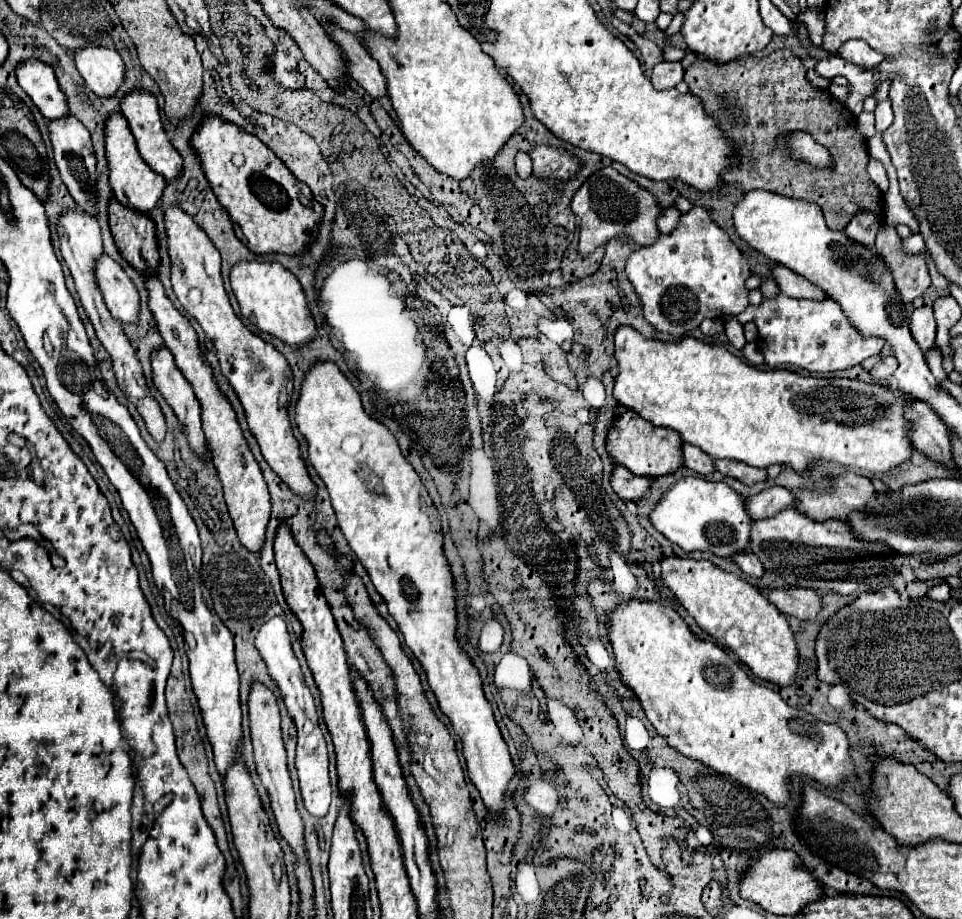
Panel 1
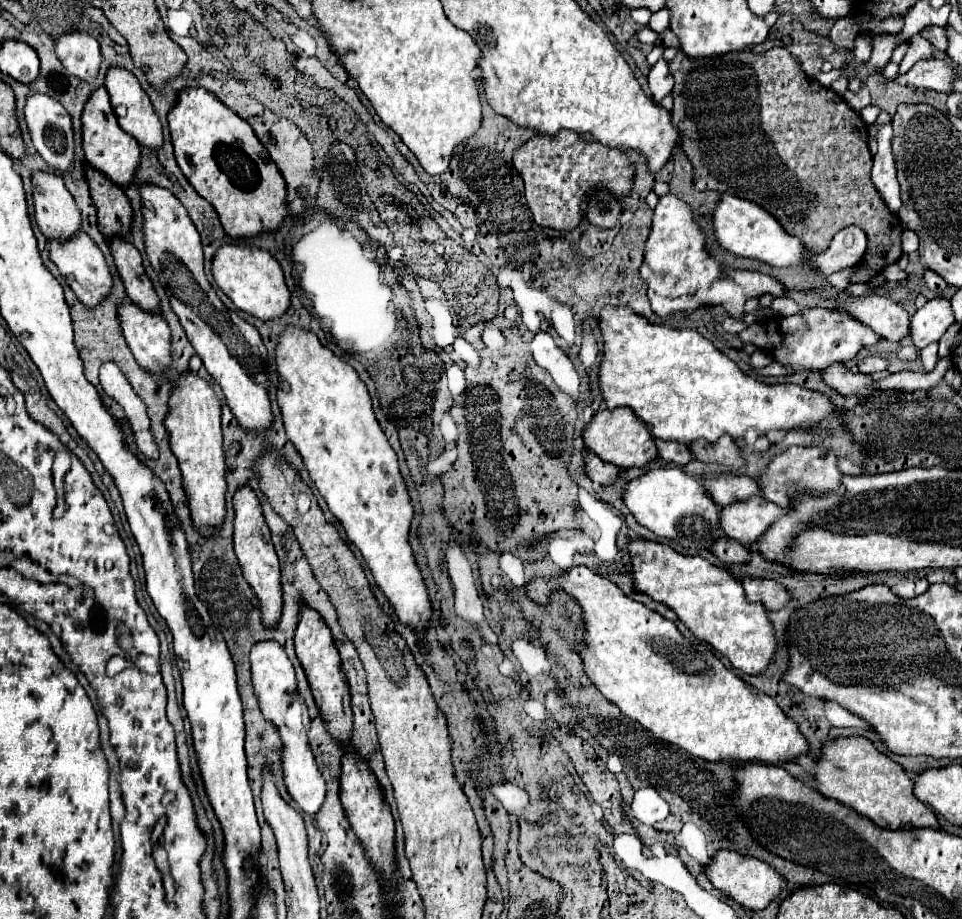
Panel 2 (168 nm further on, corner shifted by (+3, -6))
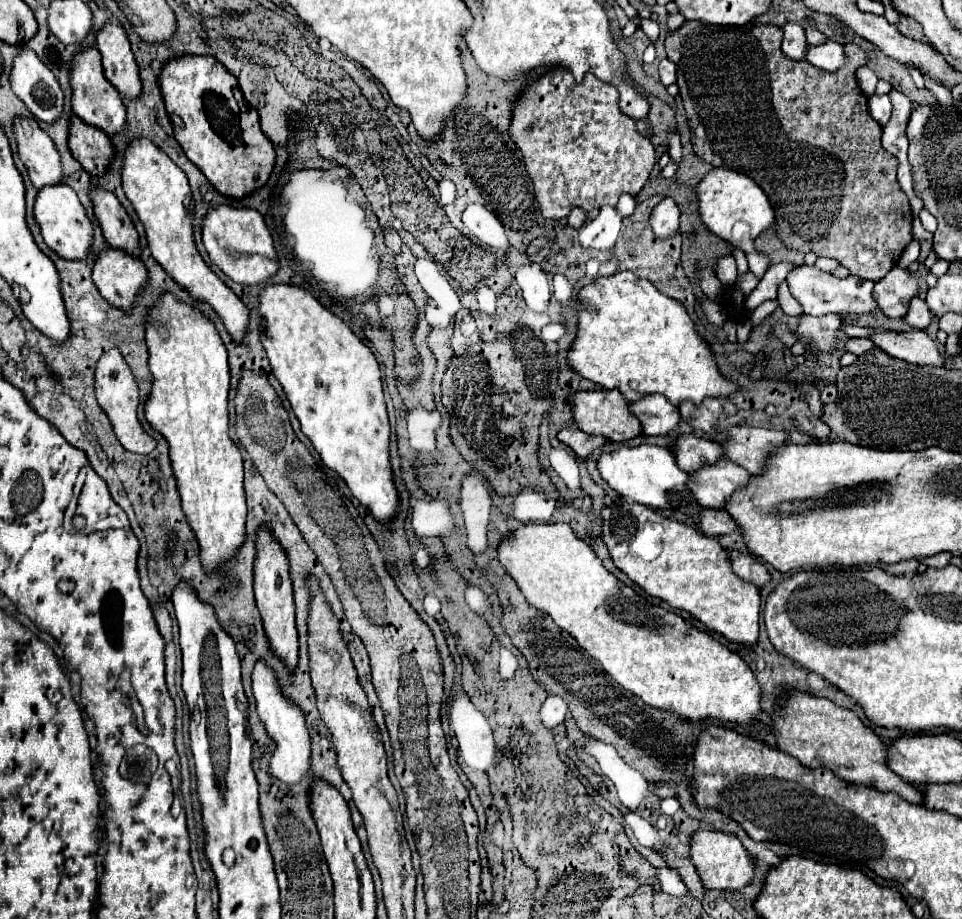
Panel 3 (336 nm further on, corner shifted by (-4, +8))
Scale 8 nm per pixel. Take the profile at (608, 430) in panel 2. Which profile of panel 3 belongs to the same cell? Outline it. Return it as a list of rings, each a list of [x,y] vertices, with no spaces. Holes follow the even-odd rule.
[[[599,390],[599,392],[577,392],[573,398],[573,418],[585,434],[605,436],[613,442],[627,442],[641,436],[643,426],[629,410],[629,402],[617,390]]]

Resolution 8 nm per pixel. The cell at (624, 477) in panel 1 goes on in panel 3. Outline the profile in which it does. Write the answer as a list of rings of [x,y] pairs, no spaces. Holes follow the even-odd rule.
[[[565,428],[557,434],[557,438],[569,446],[581,460],[585,460],[589,454],[593,454],[595,450],[601,450],[607,444],[607,438],[603,436],[589,436],[585,432],[581,432],[579,428]]]

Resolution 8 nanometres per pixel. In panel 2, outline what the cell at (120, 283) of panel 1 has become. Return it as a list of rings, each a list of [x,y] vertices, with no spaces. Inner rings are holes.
[[[78,230],[78,234],[74,234],[74,238],[68,238],[68,240],[48,240],[46,248],[48,248],[50,260],[58,266],[58,270],[64,276],[66,284],[80,298],[80,302],[84,306],[88,306],[88,308],[98,306],[100,300],[110,292],[112,276],[108,272],[108,266],[106,266],[106,260],[102,256],[100,248],[92,242],[92,238],[86,232]]]

